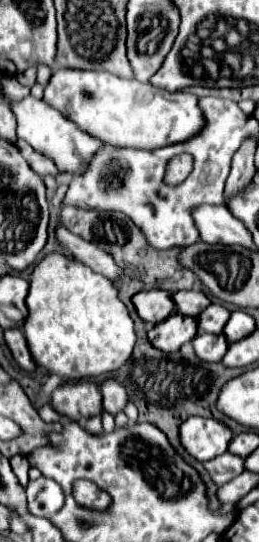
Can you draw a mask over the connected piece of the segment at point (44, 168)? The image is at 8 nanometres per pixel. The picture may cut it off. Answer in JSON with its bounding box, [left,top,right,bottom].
[16,141,58,175]

